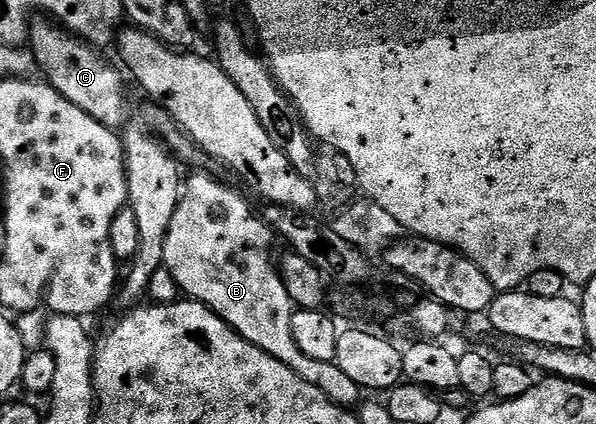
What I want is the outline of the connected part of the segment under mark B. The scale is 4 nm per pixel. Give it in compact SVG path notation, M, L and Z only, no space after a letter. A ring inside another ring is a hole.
M196 171L192 178L182 185L182 196L174 211L174 219L170 219L170 231L166 235L166 251L163 268L168 269L170 276L176 280L181 294L193 301L201 301L210 311L214 311L242 339L254 343L262 351L266 351L274 359L286 363L294 375L306 379L310 387L318 387L335 405L356 407L361 404L362 390L354 379L349 379L335 361L319 361L310 359L298 347L294 339L292 314L294 306L290 299L290 291L286 291L286 283L282 279L277 262L272 261L272 226L264 220L259 212L248 206L248 201L240 193L235 193L228 185L215 181L208 173Z

